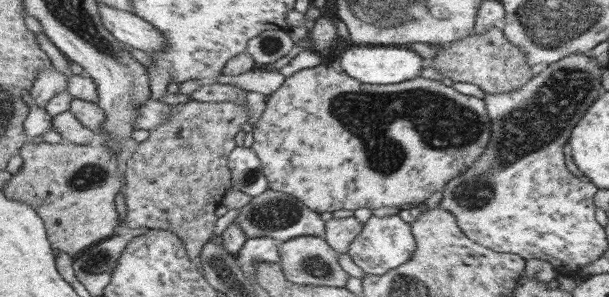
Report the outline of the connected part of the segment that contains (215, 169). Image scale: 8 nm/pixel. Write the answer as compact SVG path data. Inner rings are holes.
M190 101L184 104L179 104L172 106L171 118L164 122L164 124L158 126L154 130L150 131L148 139L139 143L137 150L131 155L129 159L125 161L125 170L124 177L126 183L124 184L123 195L125 198L126 206L126 217L124 223L119 223L114 231L115 235L126 235L132 233L138 233L141 228L152 228L152 229L165 229L172 230L179 235L179 238L182 238L185 241L187 247L188 255L193 259L193 262L197 263L199 270L204 274L203 265L201 264L201 253L203 247L207 245L210 237L214 235L214 229L216 229L217 224L219 223L219 217L216 215L218 207L223 203L225 194L229 189L233 187L233 175L229 167L229 155L235 150L236 147L236 137L237 133L242 131L242 125L250 119L250 109L248 109L247 104L236 104L230 101L228 102L211 102L205 103L200 101Z

